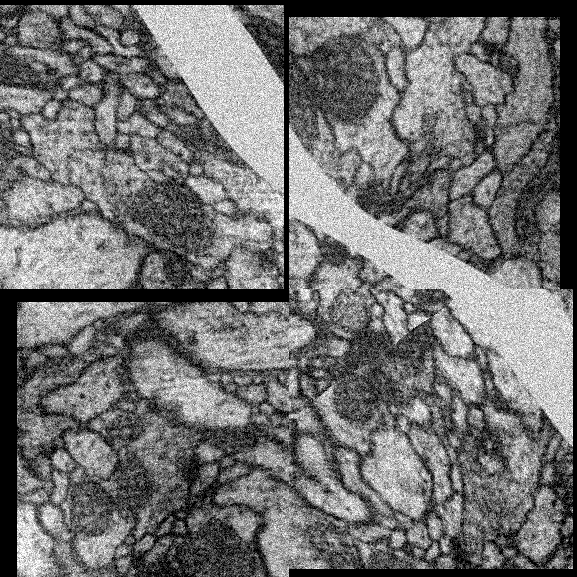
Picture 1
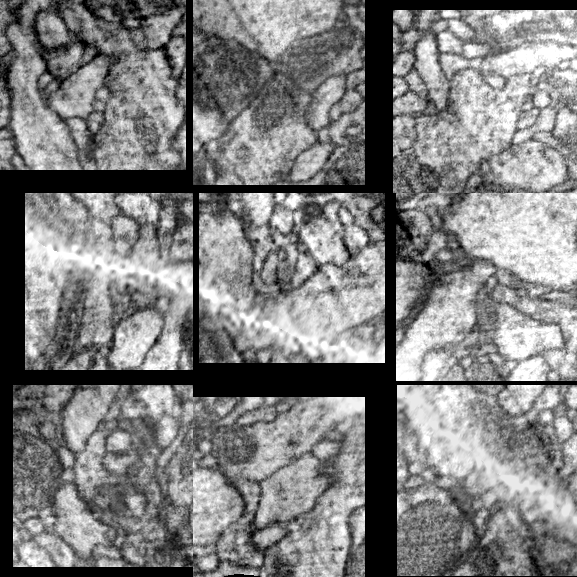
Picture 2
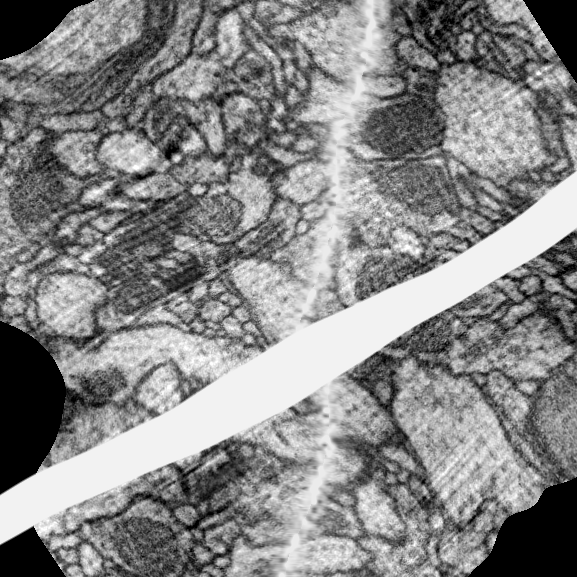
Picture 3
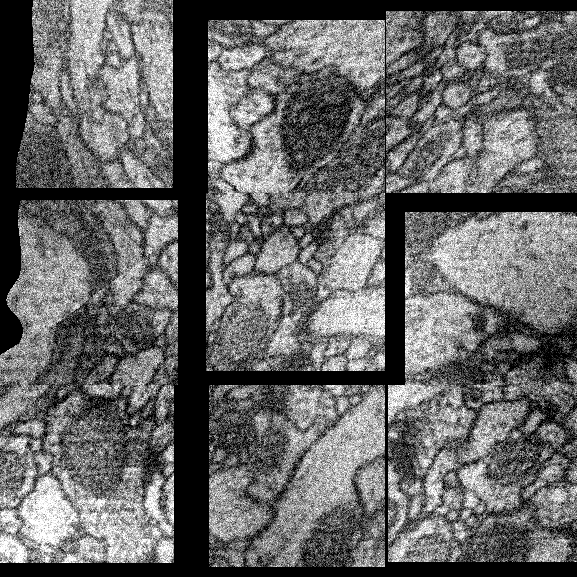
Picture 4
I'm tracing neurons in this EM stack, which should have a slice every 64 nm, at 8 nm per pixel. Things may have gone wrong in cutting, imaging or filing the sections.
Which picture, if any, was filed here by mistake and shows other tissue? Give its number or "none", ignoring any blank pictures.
none

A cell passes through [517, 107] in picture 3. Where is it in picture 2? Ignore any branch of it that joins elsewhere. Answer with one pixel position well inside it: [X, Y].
[268, 3]

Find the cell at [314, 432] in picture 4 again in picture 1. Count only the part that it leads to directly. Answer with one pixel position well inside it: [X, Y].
[345, 410]

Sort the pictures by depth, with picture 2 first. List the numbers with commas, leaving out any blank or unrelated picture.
2, 1, 3, 4

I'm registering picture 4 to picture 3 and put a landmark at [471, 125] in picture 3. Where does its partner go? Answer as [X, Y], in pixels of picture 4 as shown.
[369, 43]

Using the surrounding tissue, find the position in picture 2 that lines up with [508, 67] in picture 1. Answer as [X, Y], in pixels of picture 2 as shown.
[48, 81]

